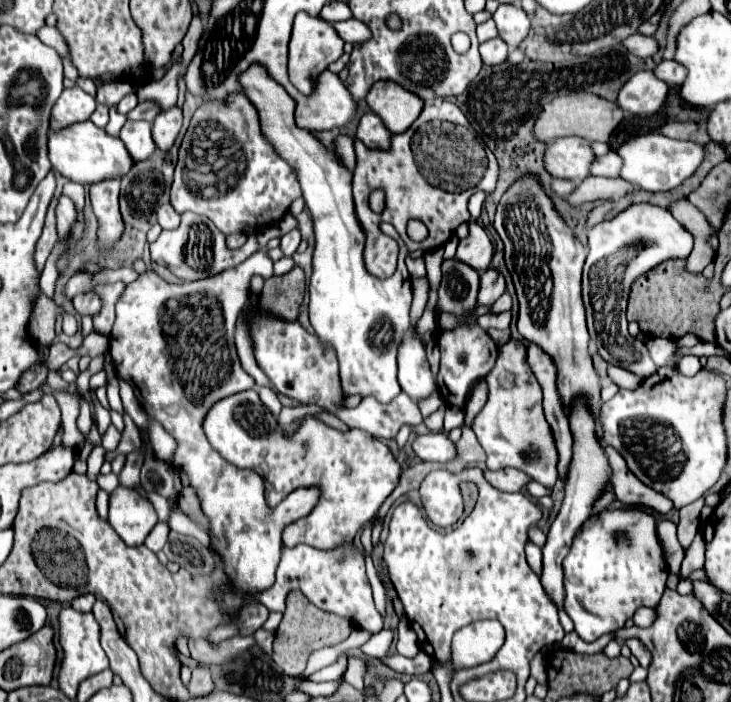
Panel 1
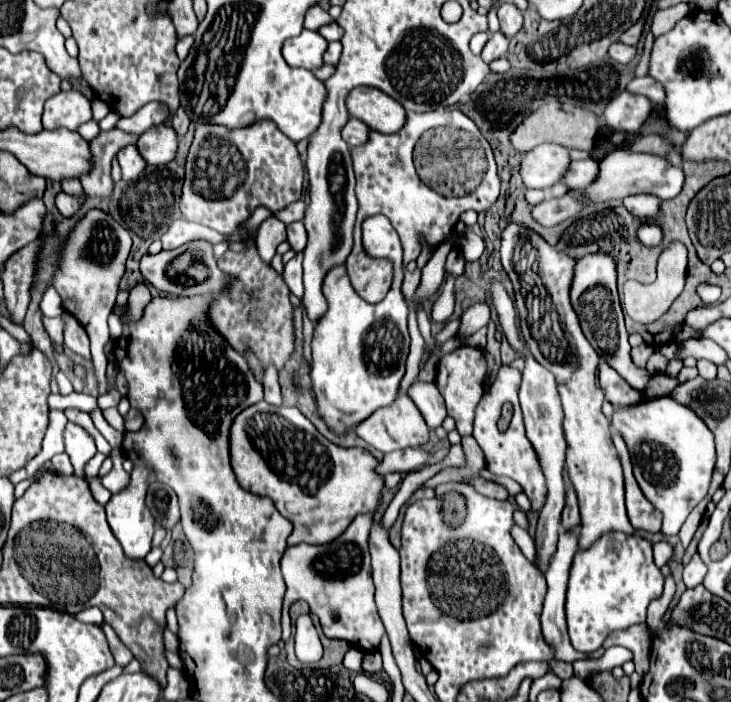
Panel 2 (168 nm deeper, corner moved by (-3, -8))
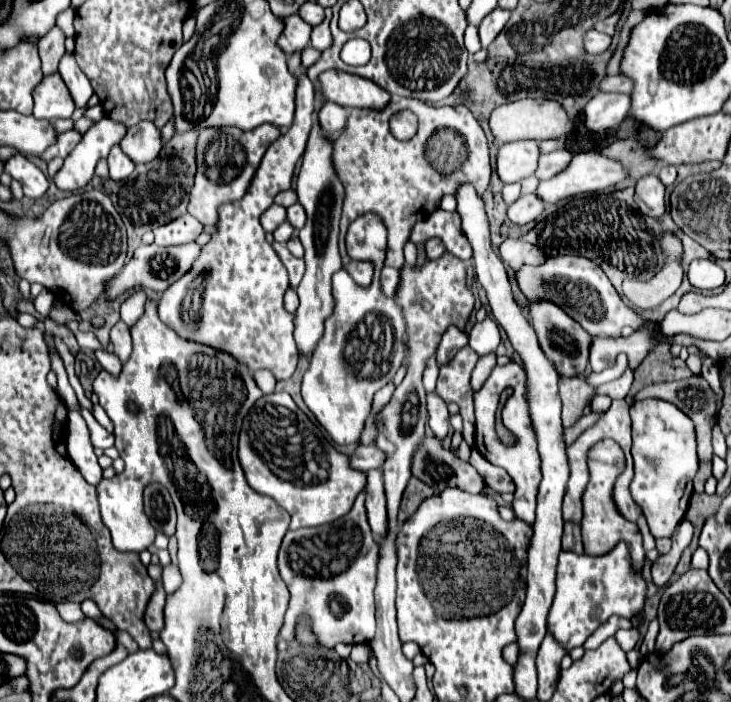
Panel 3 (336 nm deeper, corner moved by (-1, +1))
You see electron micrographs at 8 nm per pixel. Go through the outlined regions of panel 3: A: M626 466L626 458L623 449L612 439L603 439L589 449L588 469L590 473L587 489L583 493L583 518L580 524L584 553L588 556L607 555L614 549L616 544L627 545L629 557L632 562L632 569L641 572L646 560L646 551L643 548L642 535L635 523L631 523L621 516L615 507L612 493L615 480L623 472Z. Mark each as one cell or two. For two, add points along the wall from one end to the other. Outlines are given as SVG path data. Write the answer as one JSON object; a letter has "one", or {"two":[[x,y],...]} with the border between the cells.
{"A":"one"}

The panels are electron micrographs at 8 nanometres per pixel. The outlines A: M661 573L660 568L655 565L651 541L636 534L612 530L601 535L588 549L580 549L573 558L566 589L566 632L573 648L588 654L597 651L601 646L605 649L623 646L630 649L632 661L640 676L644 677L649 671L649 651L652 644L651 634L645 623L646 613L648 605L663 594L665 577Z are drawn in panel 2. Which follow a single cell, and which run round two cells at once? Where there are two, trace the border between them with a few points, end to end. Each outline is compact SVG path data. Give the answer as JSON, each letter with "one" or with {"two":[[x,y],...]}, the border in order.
{"A":{"two":[[644,622],[632,624],[627,628],[611,632],[602,642],[602,645]]}}

